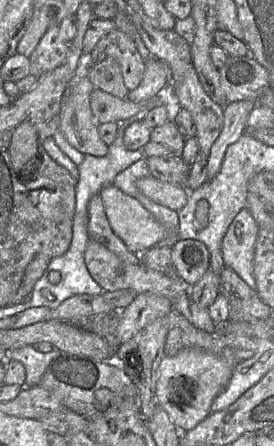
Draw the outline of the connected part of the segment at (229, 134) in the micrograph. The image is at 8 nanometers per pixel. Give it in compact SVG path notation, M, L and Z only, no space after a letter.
M241 100L228 102L224 107L224 125L208 156L208 179L219 172L227 148L247 130L247 119L257 101Z

